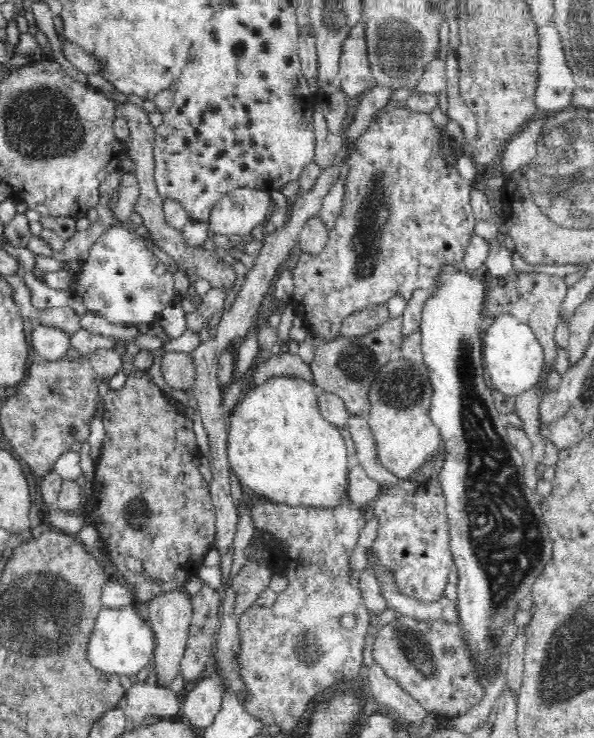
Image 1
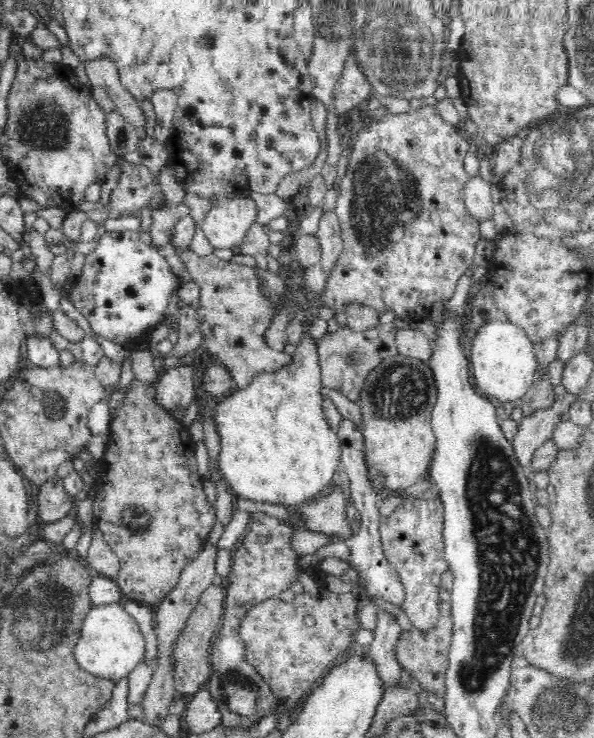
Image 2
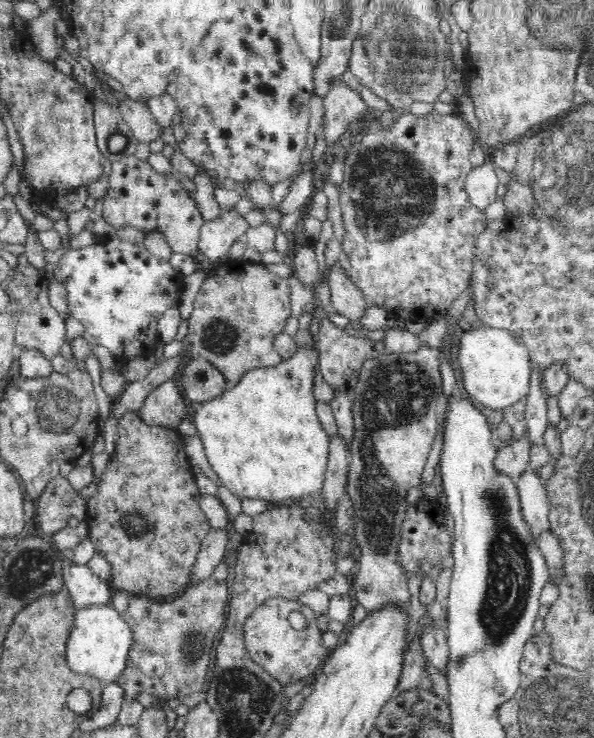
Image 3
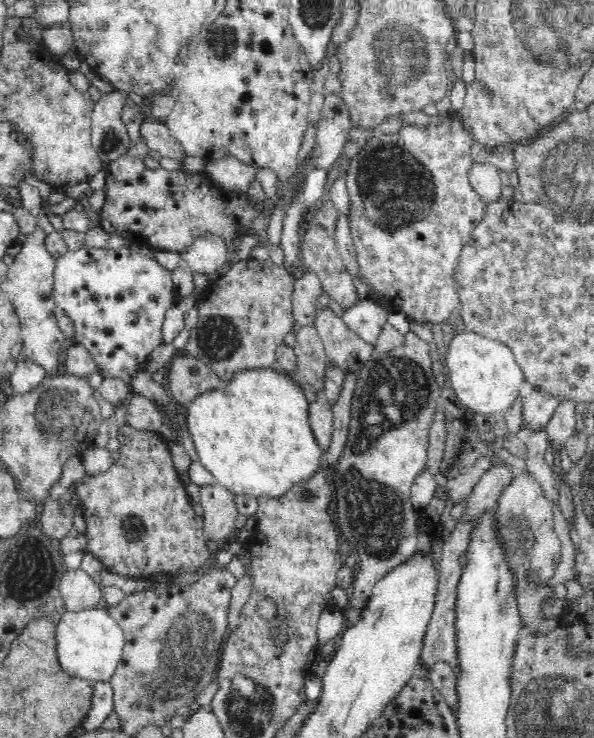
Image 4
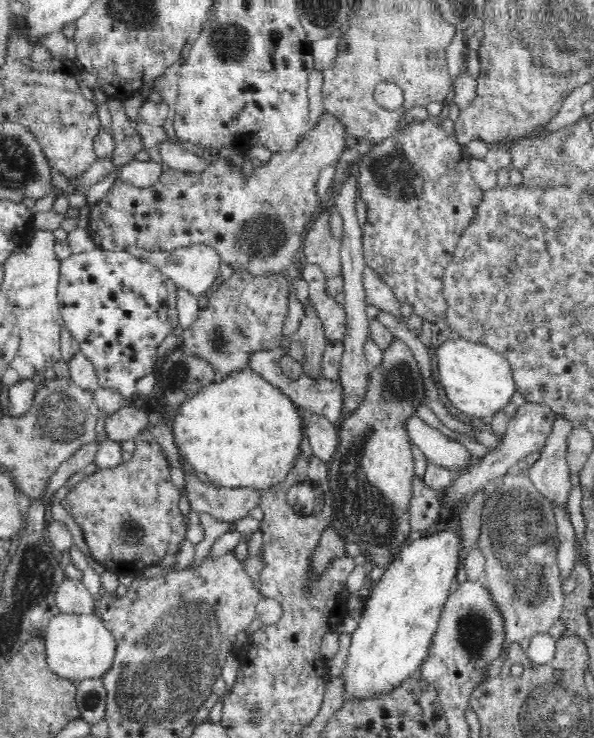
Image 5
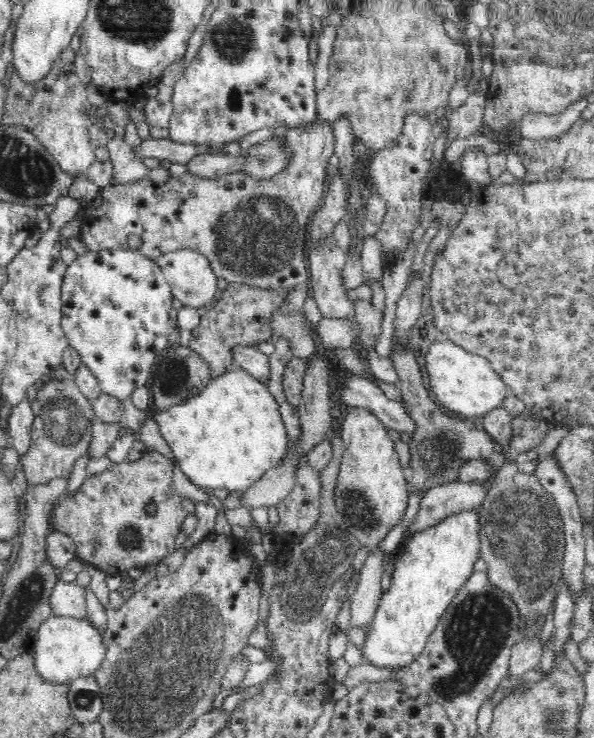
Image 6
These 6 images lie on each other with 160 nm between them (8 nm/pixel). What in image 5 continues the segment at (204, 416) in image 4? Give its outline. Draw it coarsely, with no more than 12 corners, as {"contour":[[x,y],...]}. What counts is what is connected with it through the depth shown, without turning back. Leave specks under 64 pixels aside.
{"contour":[[249,366],[186,399],[174,442],[223,487],[296,468],[297,404]]}

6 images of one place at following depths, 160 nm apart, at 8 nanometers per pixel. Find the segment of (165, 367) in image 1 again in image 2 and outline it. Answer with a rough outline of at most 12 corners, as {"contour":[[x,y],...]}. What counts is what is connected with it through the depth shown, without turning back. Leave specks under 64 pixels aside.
{"contour":[[170,365],[155,385],[158,403],[169,412],[195,398],[196,372]]}

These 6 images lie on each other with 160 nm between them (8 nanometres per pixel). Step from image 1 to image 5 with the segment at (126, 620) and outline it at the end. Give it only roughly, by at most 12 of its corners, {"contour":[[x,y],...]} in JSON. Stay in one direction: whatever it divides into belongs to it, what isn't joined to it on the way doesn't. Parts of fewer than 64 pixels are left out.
{"contour":[[96,612],[45,628],[48,667],[72,682],[104,677],[120,648]]}

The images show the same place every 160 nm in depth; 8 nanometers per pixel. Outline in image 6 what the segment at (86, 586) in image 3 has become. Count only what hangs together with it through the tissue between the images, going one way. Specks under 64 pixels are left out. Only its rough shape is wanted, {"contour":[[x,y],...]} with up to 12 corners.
{"contour":[[58,581],[50,594],[54,615],[87,617],[85,591]]}

